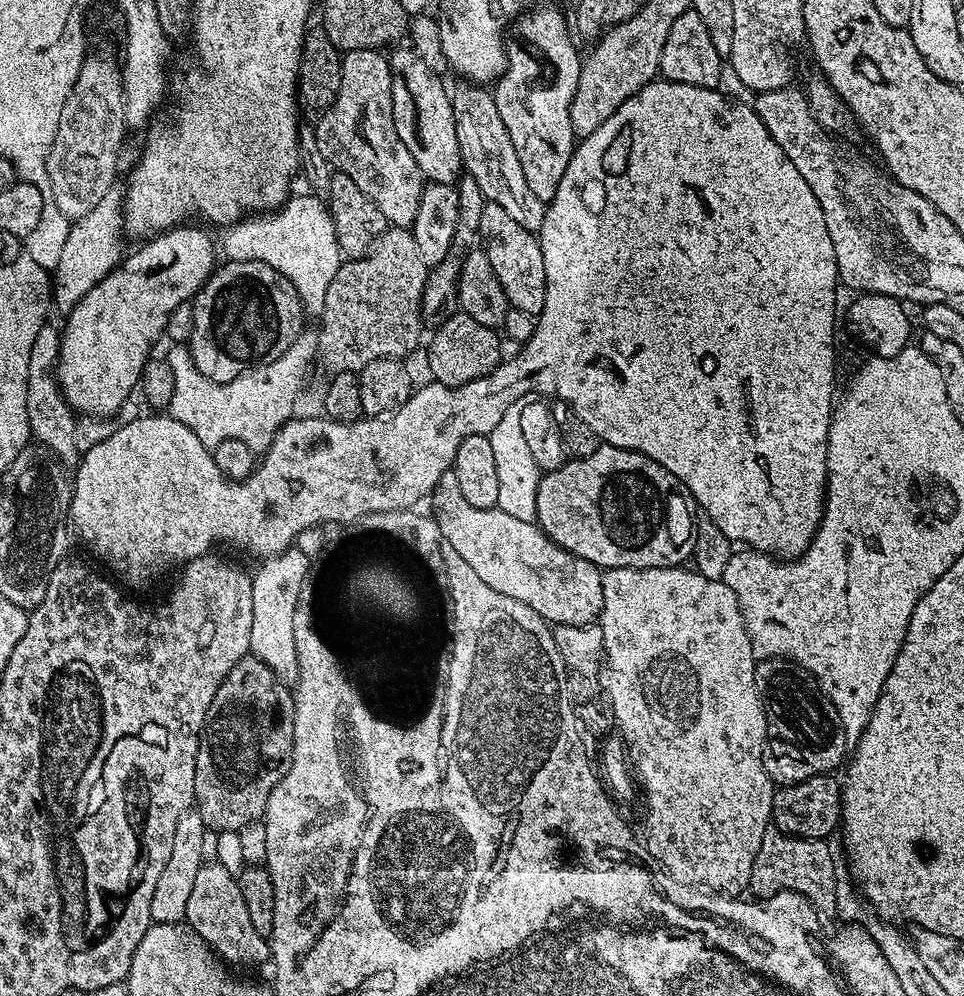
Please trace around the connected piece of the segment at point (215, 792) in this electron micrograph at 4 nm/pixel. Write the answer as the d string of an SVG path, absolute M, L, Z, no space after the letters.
M245 656L226 674L222 686L218 686L218 694L214 694L214 702L210 702L210 710L204 715L194 766L194 808L209 829L216 828L217 833L239 832L242 826L263 817L274 786L278 786L292 765L295 701L293 689L257 656Z

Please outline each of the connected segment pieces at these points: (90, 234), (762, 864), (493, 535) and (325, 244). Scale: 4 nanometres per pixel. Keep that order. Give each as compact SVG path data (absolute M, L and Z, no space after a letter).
M117 189L102 196L90 213L76 220L70 227L69 237L51 277L51 299L63 310L70 310L94 286L117 267L124 256L122 250L123 197Z
M770 830L762 838L762 846L758 846L754 868L750 874L750 888L760 898L779 892L797 892L808 899L817 910L835 909L836 879L828 840L807 840Z
M451 474L440 479L436 491L431 493L428 502L432 504L430 510L439 532L486 586L490 586L492 590L496 590L506 597L515 598L525 603L547 623L554 626L564 624L587 627L599 619L601 608L604 605L601 569L584 558L578 558L577 555L562 550L541 531L538 524L511 517L501 508L483 510L471 506L466 498L462 498L462 490L458 490L458 482Z
M289 195L274 214L253 214L227 225L223 232L228 260L257 260L270 266L294 286L305 313L319 317L326 302L326 290L330 290L330 282L334 282L342 263L332 216L321 197L319 200L316 196Z

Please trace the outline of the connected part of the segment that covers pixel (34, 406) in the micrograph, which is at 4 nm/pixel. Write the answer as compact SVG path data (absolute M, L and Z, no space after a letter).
M40 327L34 344L30 346L29 373L26 374L26 414L29 415L29 430L35 443L51 450L58 457L59 463L68 466L77 459L76 422L72 408L60 392L56 381L56 363L60 360L59 327Z

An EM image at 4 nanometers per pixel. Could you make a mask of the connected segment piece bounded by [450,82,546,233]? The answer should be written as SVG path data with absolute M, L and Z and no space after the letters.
M460 82L456 89L453 87L450 95L463 171L474 178L487 203L502 206L502 210L506 210L518 226L539 233L544 227L546 204L534 198L526 183L526 174L522 174L522 162L518 162L514 142L510 142L510 134L506 134L506 126L502 123L502 114L498 114L495 95L487 87L469 86L464 82Z

